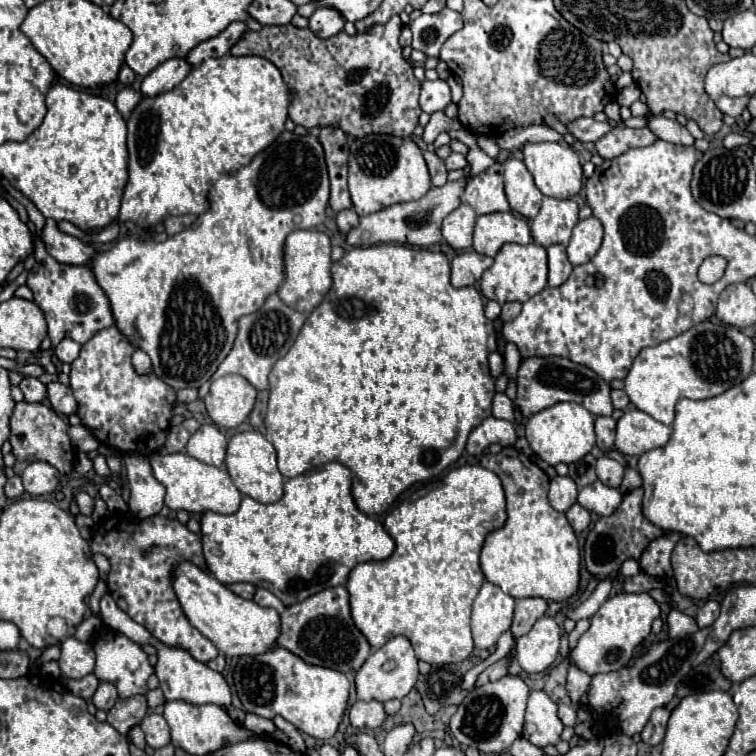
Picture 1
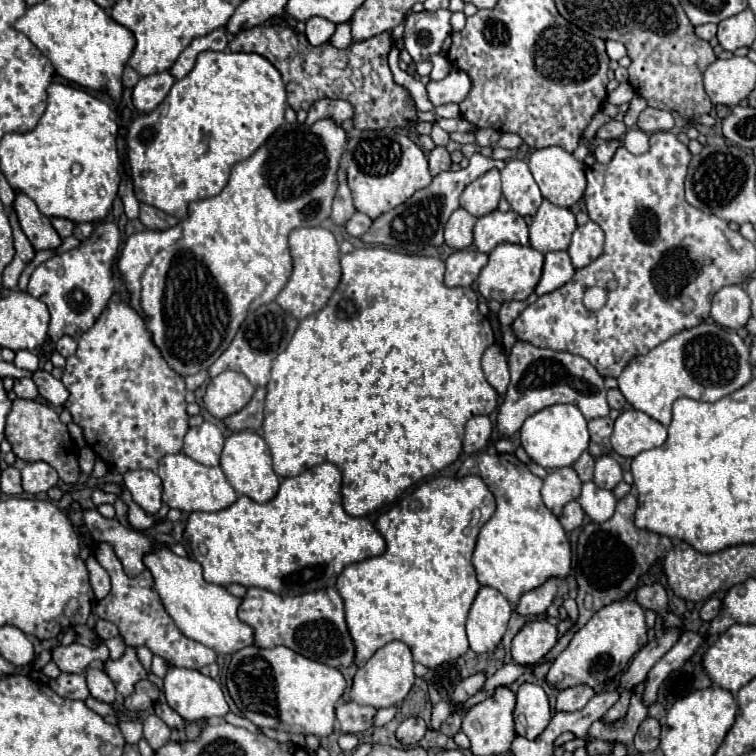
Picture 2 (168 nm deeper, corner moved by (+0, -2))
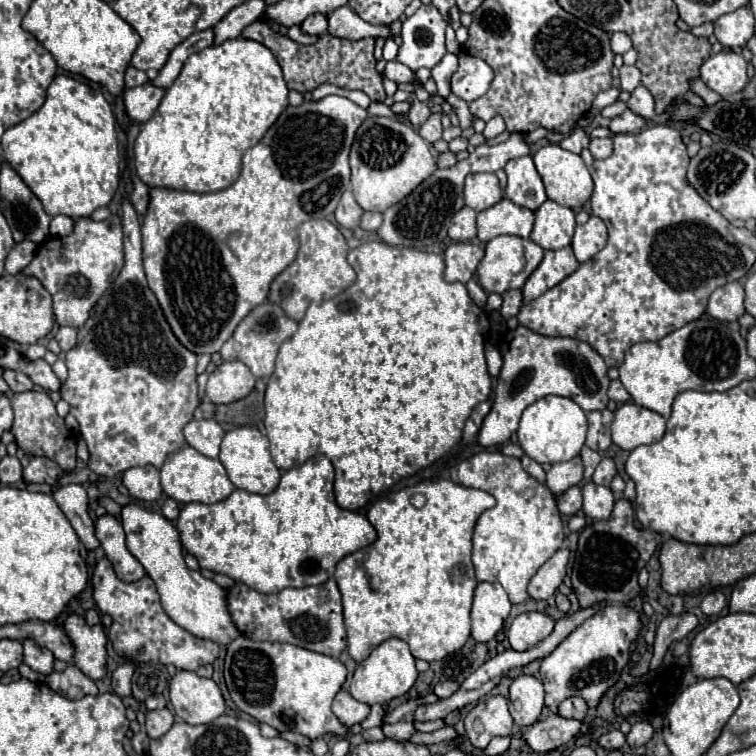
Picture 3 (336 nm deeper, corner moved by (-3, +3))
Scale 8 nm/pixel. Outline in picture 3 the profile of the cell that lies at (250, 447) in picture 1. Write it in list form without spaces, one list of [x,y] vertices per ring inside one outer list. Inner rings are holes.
[[[234,427],[232,431],[226,433],[222,445],[220,445],[220,461],[234,483],[234,487],[258,493],[258,495],[268,495],[276,489],[280,481],[280,471],[272,461],[270,455],[270,443],[268,437],[262,435],[256,427]]]

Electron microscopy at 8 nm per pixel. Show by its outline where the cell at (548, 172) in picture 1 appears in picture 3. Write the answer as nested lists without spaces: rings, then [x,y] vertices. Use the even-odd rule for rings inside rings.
[[[546,145],[534,153],[534,163],[544,181],[548,199],[556,201],[558,205],[570,207],[570,209],[580,209],[590,199],[590,195],[594,191],[594,183],[592,183],[590,171],[586,169],[580,155],[570,153],[570,151],[562,149],[560,145]]]

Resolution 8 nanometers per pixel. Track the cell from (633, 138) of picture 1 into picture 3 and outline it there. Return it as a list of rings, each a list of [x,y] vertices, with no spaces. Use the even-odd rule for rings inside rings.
[[[590,139],[590,153],[594,155],[594,159],[606,159],[612,155],[612,139]]]

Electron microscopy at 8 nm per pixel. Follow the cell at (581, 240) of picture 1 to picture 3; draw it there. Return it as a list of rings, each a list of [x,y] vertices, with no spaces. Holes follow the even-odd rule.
[[[590,215],[588,223],[578,225],[574,231],[574,239],[572,239],[572,249],[574,255],[580,263],[592,259],[608,241],[608,231],[606,225],[600,217]]]

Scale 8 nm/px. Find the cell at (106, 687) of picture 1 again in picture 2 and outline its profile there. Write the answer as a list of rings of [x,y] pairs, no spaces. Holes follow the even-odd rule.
[[[87,668],[85,672],[87,676],[87,686],[89,686],[89,692],[95,700],[99,702],[107,702],[107,704],[113,704],[115,702],[115,684],[113,680],[105,674],[105,670],[101,668]]]

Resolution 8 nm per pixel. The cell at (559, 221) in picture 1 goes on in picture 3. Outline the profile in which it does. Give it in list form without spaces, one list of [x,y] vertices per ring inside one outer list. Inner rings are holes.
[[[548,199],[536,211],[536,221],[534,221],[530,239],[538,243],[542,249],[556,251],[570,245],[574,227],[576,227],[576,221],[574,221],[572,209],[562,207]]]

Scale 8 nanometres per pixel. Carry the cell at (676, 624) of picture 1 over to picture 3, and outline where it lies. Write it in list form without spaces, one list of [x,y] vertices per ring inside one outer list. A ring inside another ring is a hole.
[[[548,715],[544,721],[538,721],[524,735],[528,745],[536,753],[548,753],[566,745],[572,737],[580,733],[582,723],[576,719],[564,719],[560,715]]]

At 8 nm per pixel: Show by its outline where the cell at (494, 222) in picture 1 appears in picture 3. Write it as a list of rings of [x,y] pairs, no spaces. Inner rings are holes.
[[[502,199],[478,213],[478,239],[484,243],[498,235],[518,235],[526,239],[532,231],[532,225],[534,213],[530,209]]]

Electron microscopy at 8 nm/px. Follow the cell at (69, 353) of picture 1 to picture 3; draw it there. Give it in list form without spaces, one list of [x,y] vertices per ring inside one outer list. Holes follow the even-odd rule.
[[[60,327],[56,333],[56,341],[62,351],[68,351],[76,343],[76,329],[74,327]]]

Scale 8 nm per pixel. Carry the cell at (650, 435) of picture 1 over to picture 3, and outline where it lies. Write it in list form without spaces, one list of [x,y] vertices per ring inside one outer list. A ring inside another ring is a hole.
[[[622,403],[612,421],[612,441],[626,451],[638,445],[650,445],[662,439],[666,433],[666,419],[656,411],[640,407],[636,403]]]

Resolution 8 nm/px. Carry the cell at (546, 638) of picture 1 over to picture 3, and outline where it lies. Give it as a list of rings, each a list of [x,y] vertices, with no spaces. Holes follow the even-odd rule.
[[[520,613],[508,629],[508,641],[512,649],[526,651],[550,635],[552,629],[554,621],[546,613]]]

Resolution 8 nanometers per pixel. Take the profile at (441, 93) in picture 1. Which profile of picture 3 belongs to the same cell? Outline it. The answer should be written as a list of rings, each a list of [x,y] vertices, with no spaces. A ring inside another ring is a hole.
[[[462,53],[458,71],[452,75],[452,93],[470,103],[490,89],[492,79],[494,71],[484,59]]]

